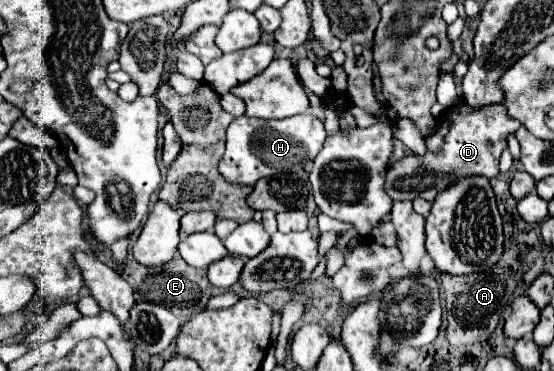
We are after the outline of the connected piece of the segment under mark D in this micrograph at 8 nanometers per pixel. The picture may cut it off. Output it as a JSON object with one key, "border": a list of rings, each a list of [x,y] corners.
{"border":[[[458,104],[450,110],[446,110],[444,118],[452,122],[442,150],[438,154],[426,152],[422,160],[418,160],[414,154],[408,158],[402,158],[400,162],[394,162],[388,166],[386,176],[384,176],[384,192],[390,194],[392,200],[414,200],[414,198],[424,198],[428,202],[434,200],[438,192],[448,188],[454,180],[462,176],[472,176],[472,174],[482,174],[488,178],[494,178],[498,174],[498,160],[502,150],[508,144],[508,134],[514,134],[520,124],[514,122],[512,118],[506,118],[504,106],[488,106],[486,110],[482,108],[480,112],[468,108],[466,104]]]}

